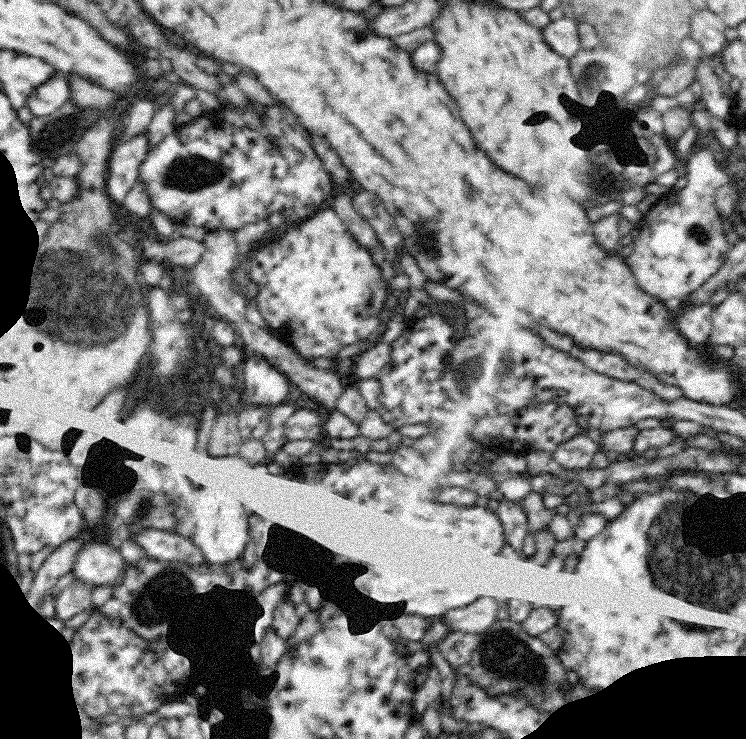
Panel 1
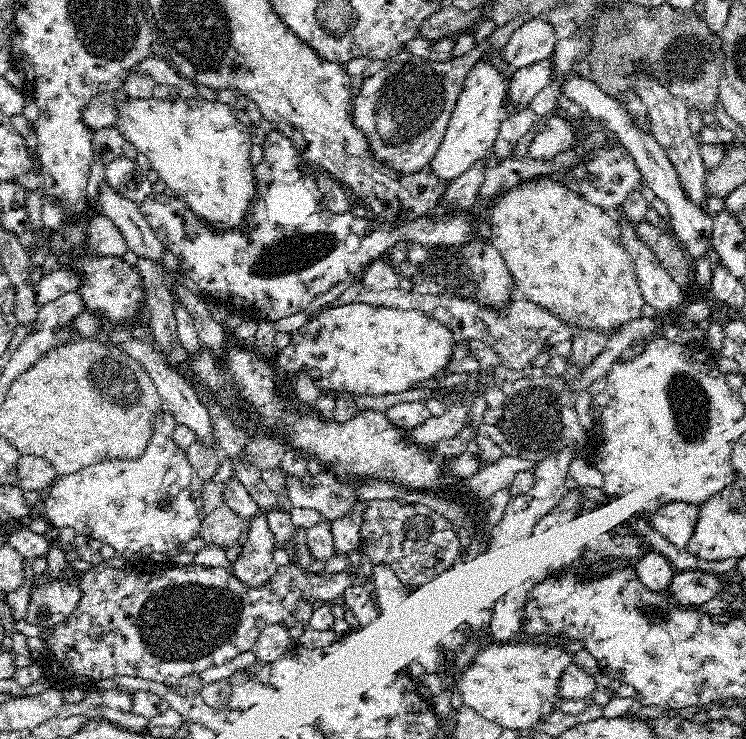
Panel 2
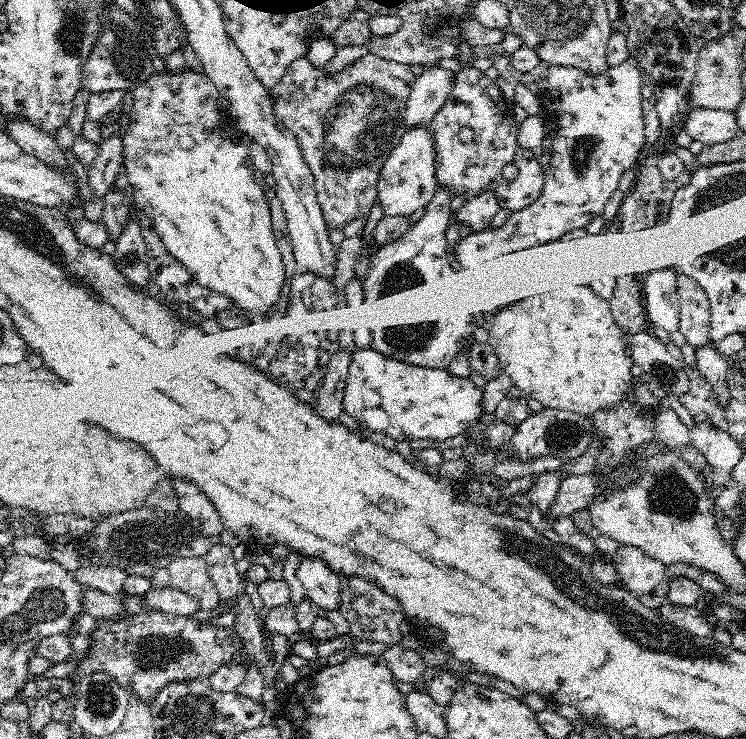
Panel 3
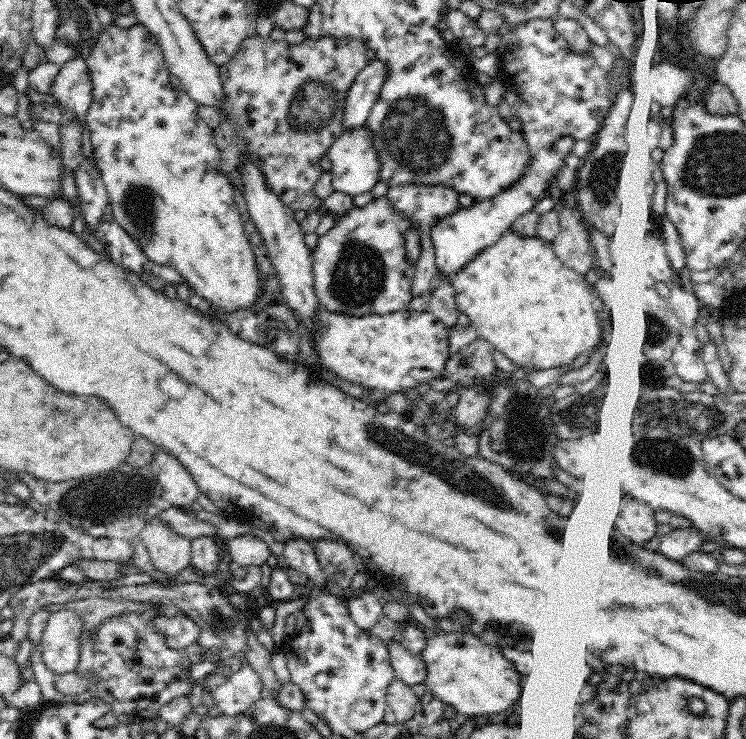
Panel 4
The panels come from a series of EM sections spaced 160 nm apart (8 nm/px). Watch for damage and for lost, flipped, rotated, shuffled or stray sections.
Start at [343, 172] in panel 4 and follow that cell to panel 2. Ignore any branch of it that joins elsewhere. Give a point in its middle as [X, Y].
[474, 129]

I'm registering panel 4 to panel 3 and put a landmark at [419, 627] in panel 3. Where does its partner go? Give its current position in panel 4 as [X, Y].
[381, 567]

